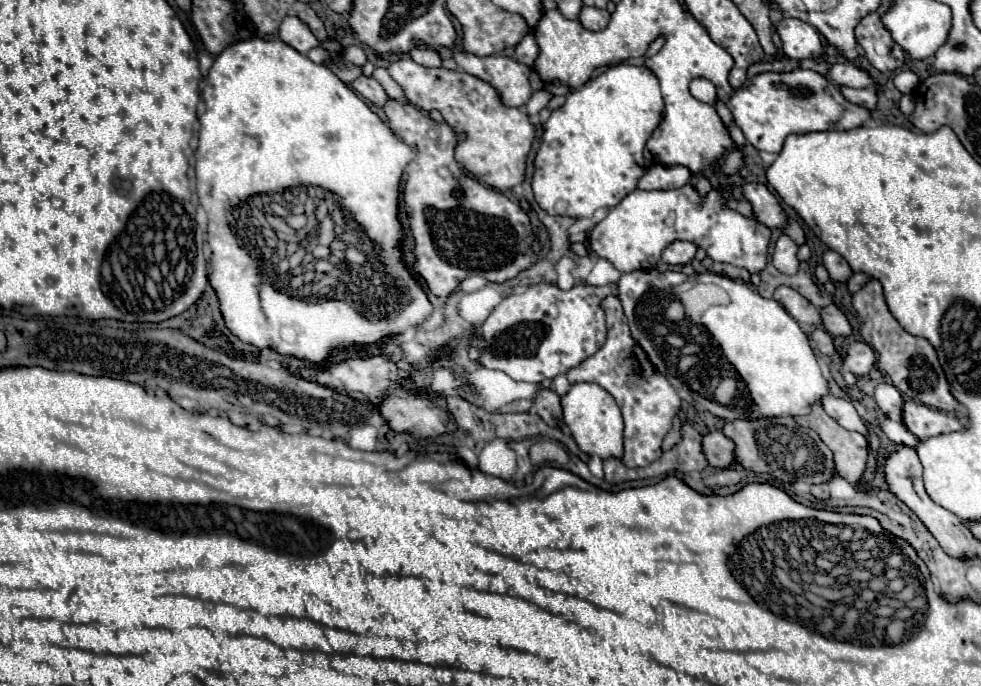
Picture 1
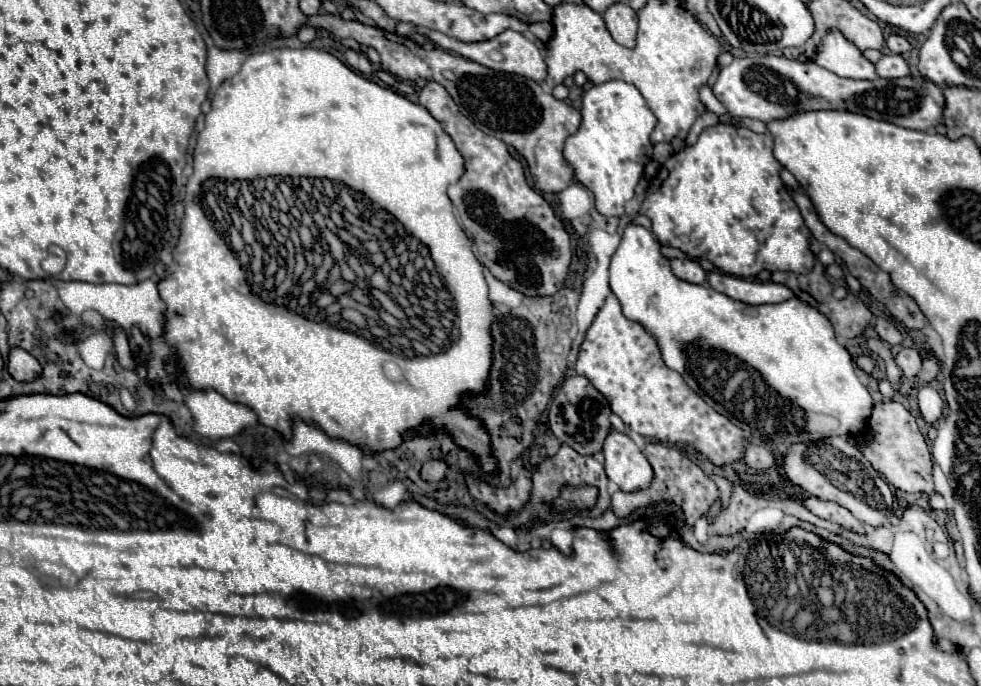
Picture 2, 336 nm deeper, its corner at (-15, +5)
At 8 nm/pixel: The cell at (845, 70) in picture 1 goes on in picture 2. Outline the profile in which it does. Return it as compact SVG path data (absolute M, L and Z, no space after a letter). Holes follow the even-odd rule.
M887 54L887 56L883 56L875 64L875 68L877 68L877 74L881 78L901 78L901 76L909 76L909 64L899 54Z

